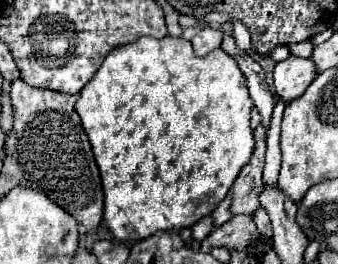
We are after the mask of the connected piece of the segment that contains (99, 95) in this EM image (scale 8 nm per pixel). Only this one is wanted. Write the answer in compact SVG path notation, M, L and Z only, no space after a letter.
M164 36L164 38L140 38L132 44L118 46L114 48L106 58L96 76L82 88L80 98L76 102L76 112L82 120L82 126L90 138L92 152L96 156L96 164L100 168L102 184L104 184L104 222L110 228L110 232L120 240L120 242L138 242L154 232L166 232L166 230L182 230L194 226L198 220L208 216L230 192L234 184L234 176L242 170L242 166L250 160L252 148L254 148L254 136L250 128L250 112L252 112L252 100L248 96L246 88L246 76L242 76L242 70L238 64L234 64L234 58L222 52L222 48L212 50L210 54L198 58L192 50L192 44L184 38L174 38L174 36Z

